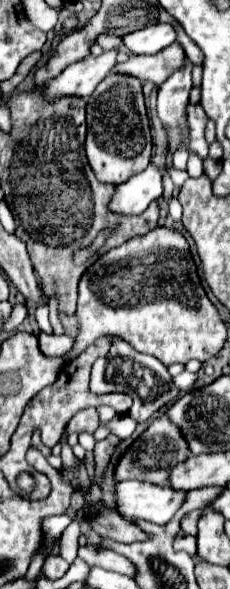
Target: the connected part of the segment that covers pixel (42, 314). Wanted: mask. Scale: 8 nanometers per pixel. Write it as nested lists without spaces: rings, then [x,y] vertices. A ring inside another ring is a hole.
[[[47,304],[37,306],[37,310],[35,310],[35,318],[37,318],[37,324],[39,324],[41,330],[45,330],[45,332],[49,332],[49,334],[53,332],[51,322],[49,322],[49,306],[47,306]]]

